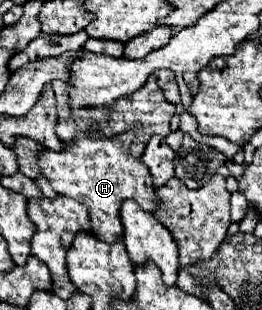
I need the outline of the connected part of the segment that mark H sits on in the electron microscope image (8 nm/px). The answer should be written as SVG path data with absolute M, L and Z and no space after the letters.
M133 133L115 135L111 139L101 137L87 137L79 135L75 137L75 143L71 147L63 147L59 153L55 151L41 151L39 155L39 167L51 187L59 195L67 195L77 199L89 209L89 217L93 223L93 235L107 243L117 243L123 237L123 225L121 225L121 203L125 199L133 199L139 203L139 207L147 213L157 211L159 199L155 195L153 179L139 159L131 157L129 147L133 143Z

